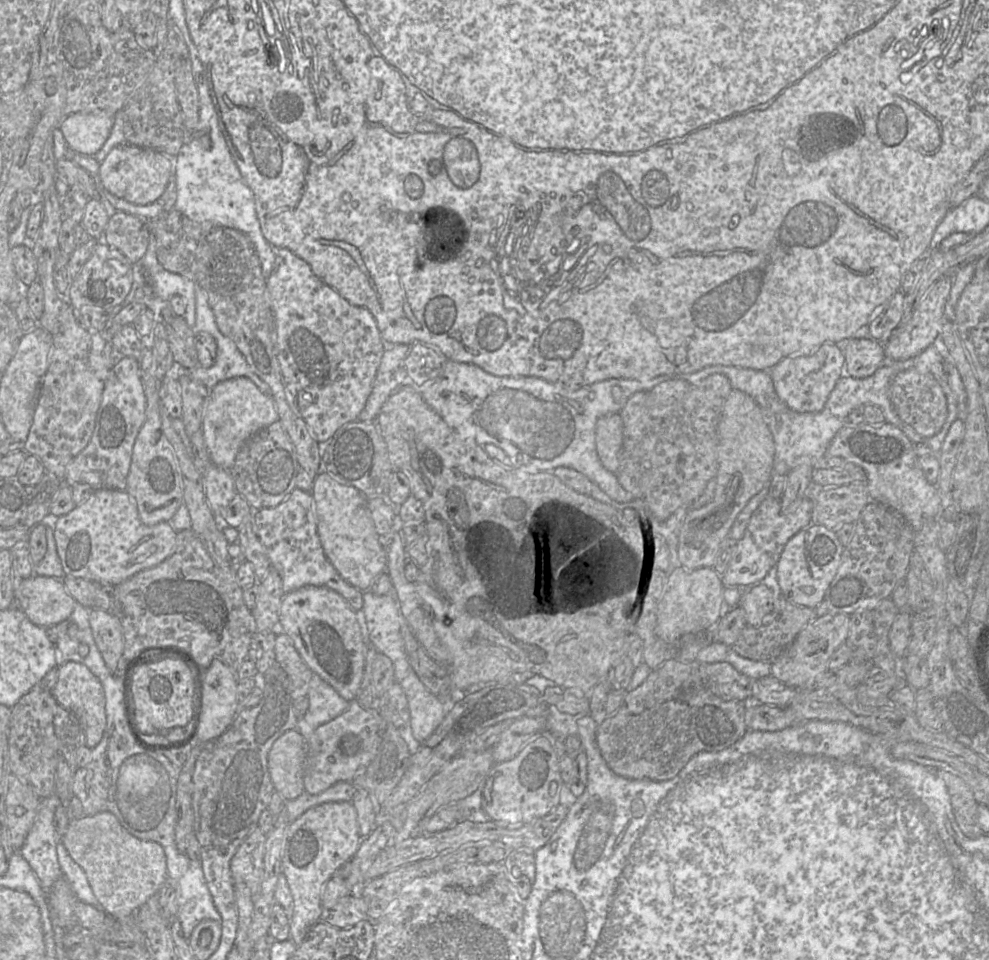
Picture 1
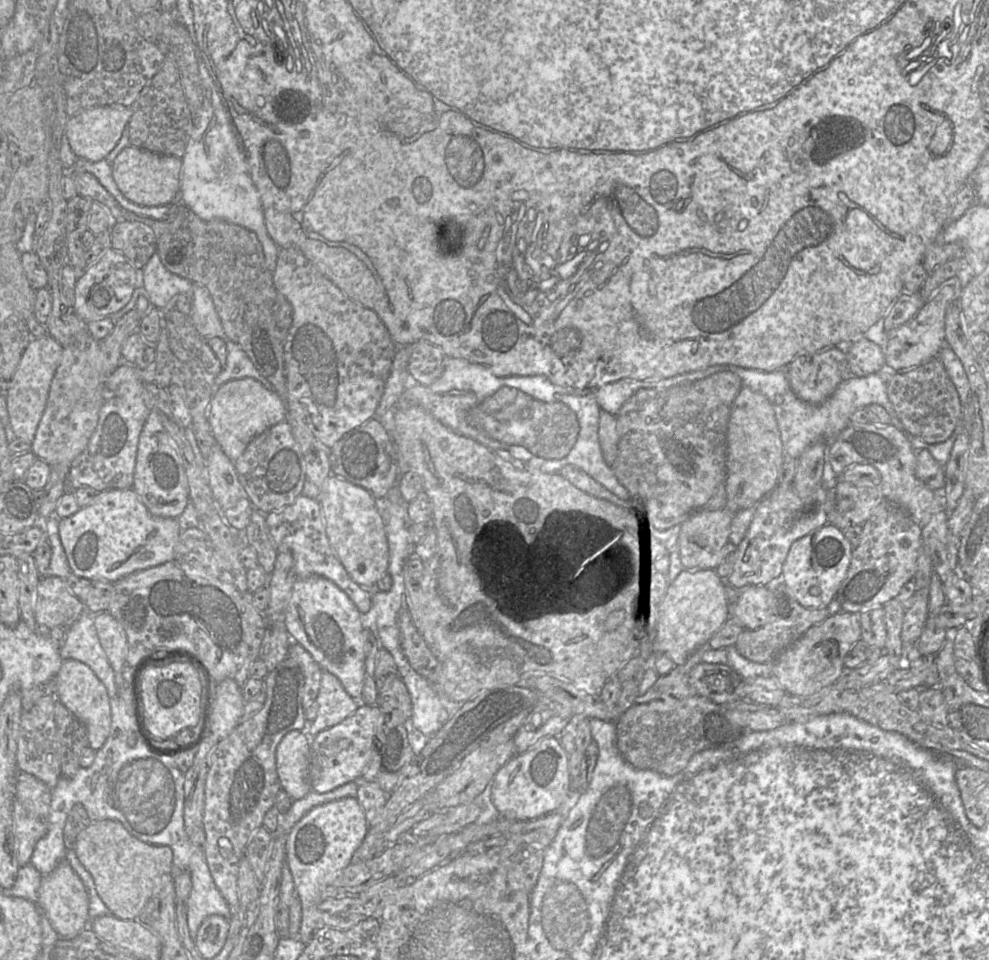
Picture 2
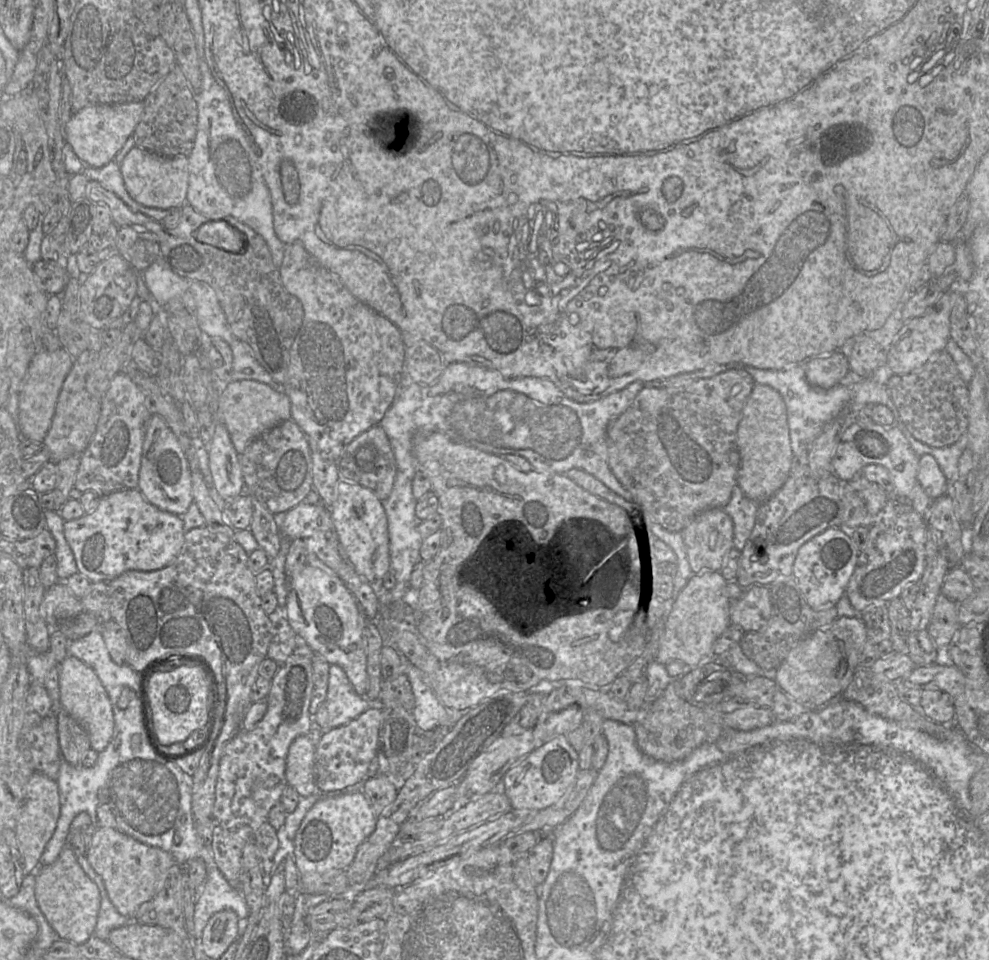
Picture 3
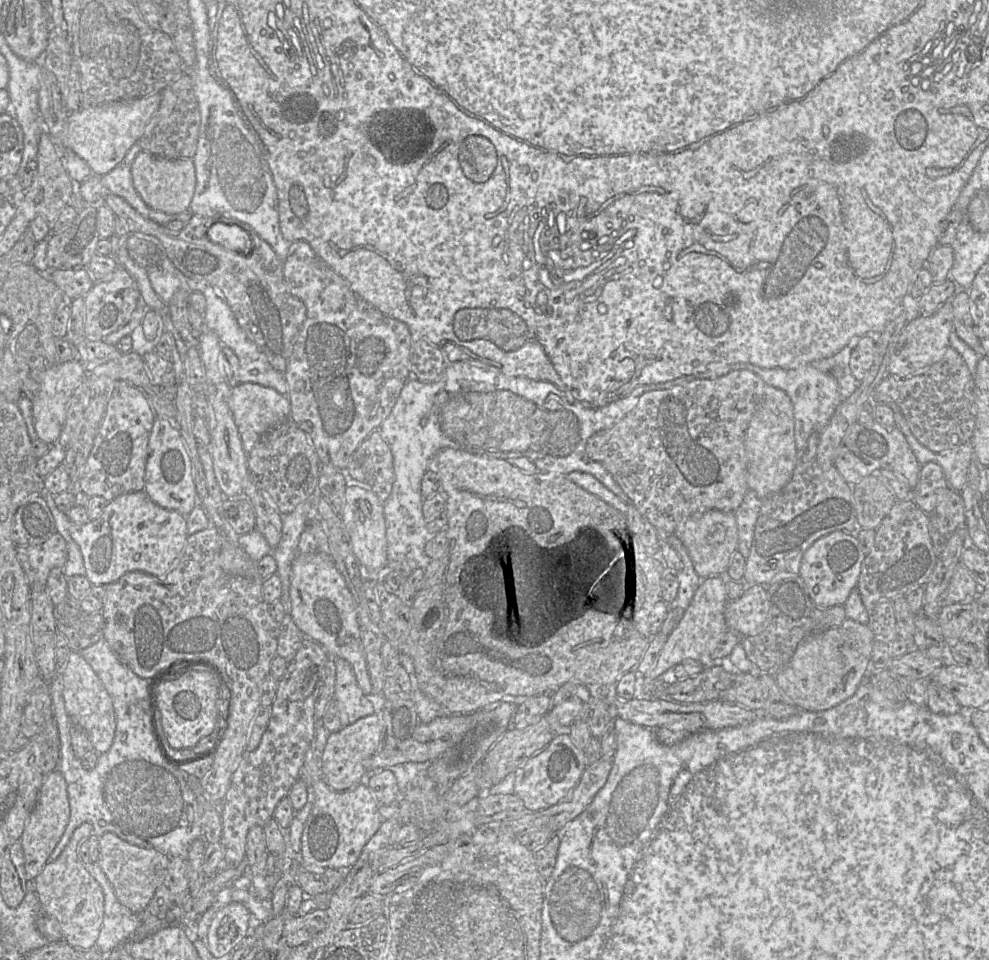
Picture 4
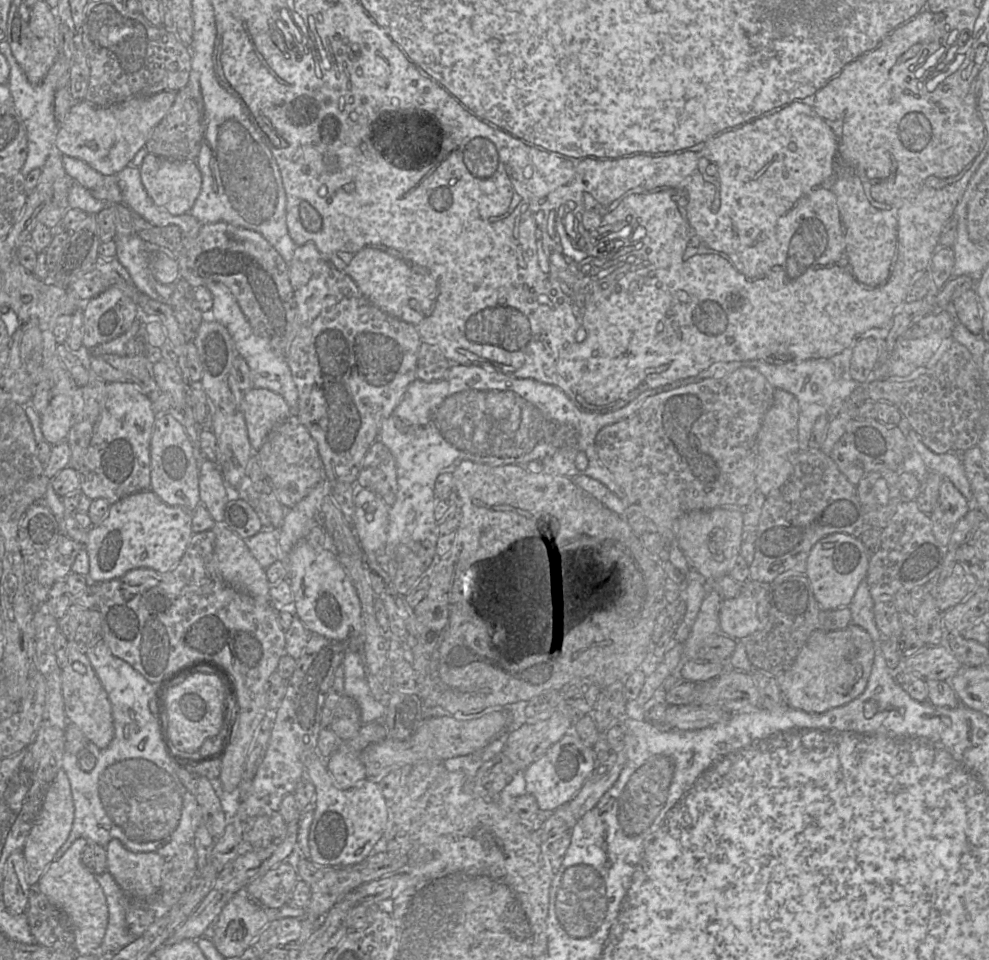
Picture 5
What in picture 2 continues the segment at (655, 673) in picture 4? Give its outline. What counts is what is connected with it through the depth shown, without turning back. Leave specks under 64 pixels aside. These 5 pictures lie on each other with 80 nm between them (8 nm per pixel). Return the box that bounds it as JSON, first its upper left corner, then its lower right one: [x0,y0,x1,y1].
[653,569,730,666]

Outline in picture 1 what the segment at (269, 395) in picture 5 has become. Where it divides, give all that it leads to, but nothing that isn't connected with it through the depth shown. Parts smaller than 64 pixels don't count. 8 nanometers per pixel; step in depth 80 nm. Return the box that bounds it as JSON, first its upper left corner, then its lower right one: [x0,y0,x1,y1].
[201,378,279,471]

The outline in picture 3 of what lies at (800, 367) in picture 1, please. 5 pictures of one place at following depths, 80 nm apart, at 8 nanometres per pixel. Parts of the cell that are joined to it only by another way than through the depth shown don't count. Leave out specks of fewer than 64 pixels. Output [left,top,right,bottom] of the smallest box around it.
[803,351,849,390]

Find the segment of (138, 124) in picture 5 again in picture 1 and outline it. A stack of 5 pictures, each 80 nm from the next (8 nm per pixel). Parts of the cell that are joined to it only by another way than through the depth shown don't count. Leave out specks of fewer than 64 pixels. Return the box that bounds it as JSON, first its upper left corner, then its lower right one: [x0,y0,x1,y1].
[59,112,114,156]

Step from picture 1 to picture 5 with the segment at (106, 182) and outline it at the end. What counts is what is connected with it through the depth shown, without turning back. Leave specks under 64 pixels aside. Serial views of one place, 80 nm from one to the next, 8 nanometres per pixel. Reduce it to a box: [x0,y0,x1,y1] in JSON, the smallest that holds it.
[139,153,202,216]

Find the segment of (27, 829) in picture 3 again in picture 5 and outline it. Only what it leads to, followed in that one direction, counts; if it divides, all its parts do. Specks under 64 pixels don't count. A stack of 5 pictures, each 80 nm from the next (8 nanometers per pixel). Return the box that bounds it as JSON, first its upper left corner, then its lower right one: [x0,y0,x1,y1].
[23,770,74,885]

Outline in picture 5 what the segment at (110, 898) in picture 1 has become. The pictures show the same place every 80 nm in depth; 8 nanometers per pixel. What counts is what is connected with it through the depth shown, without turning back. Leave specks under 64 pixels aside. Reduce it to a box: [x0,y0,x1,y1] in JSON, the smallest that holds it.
[105,839,166,901]

